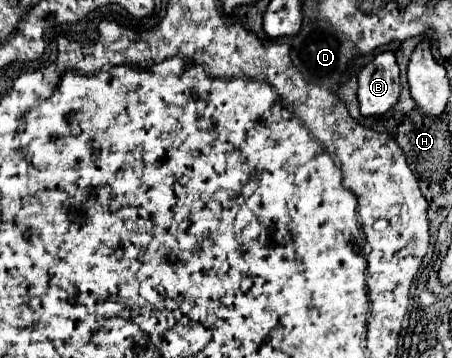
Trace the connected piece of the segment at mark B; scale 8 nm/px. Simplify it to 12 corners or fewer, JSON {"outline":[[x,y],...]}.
{"outline":[[392,52],[358,76],[362,116],[386,114],[400,98]]}

